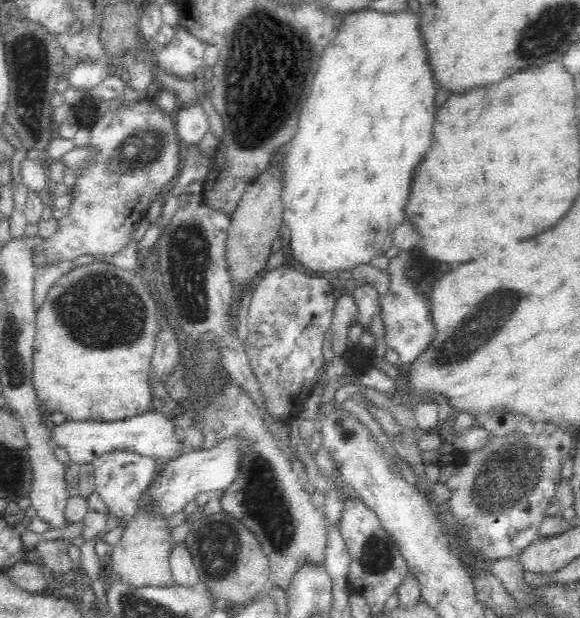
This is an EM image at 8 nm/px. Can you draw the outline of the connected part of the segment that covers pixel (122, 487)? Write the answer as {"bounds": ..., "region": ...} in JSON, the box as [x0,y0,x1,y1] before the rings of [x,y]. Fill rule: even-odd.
{"bounds":[89,451,155,524],"region":[[[111,451],[89,463],[93,469],[95,491],[104,501],[108,512],[124,520],[126,524],[139,511],[144,491],[153,481],[155,465],[150,456],[129,451]]]}

